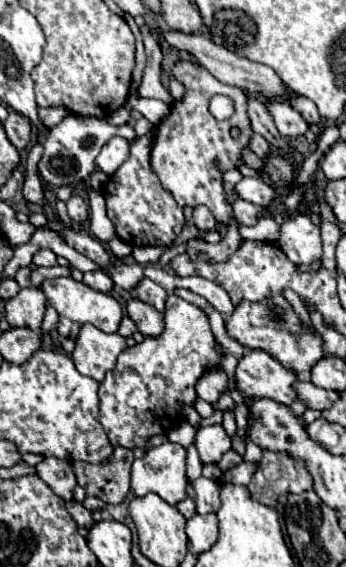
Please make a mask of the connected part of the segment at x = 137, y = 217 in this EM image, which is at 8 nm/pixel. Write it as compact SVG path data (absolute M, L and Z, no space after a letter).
M151 132L131 144L131 156L117 168L103 188L107 200L107 216L117 228L117 236L127 244L151 244L163 246L181 234L185 228L183 208L173 200L173 196L163 190L159 178L149 168L151 152Z

